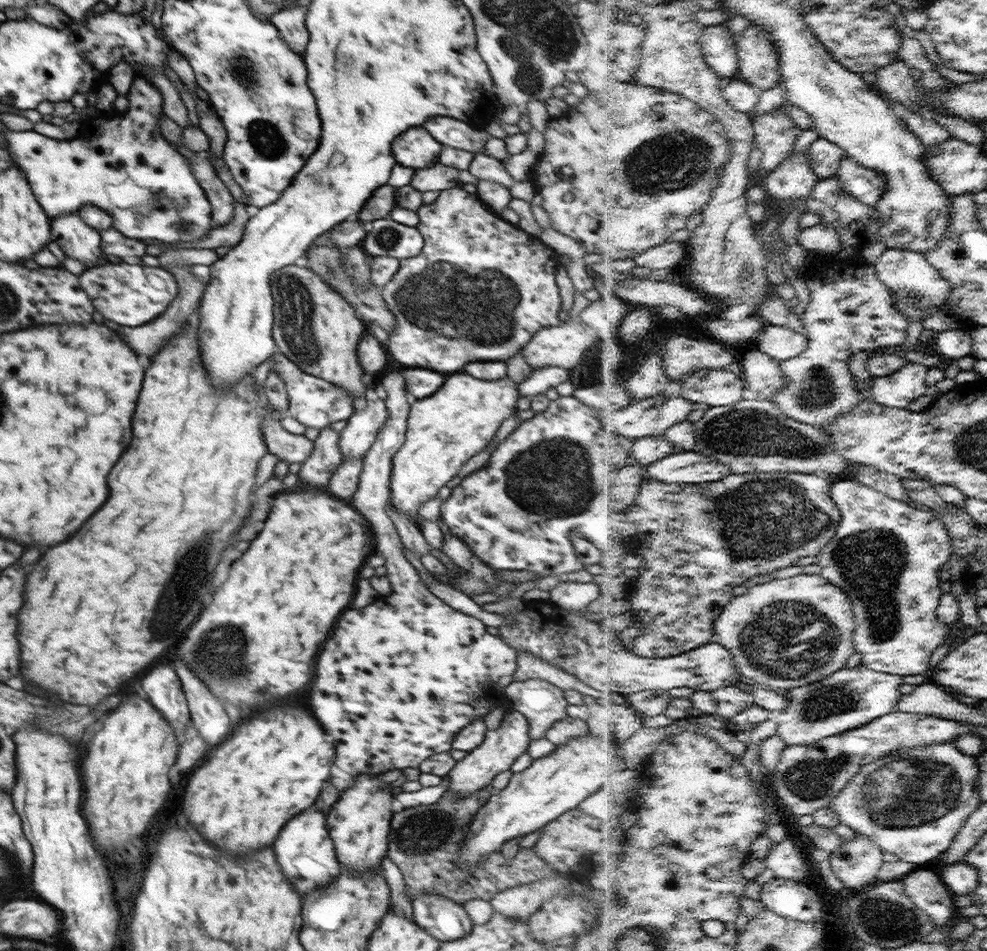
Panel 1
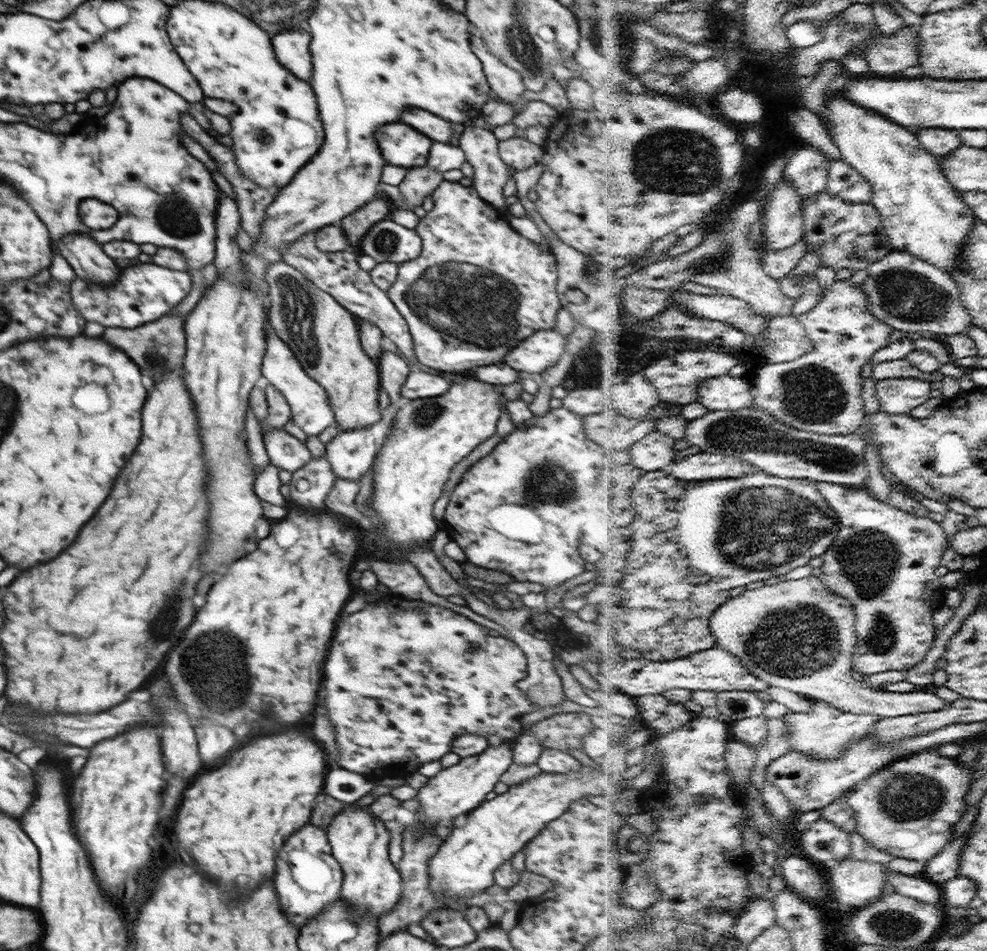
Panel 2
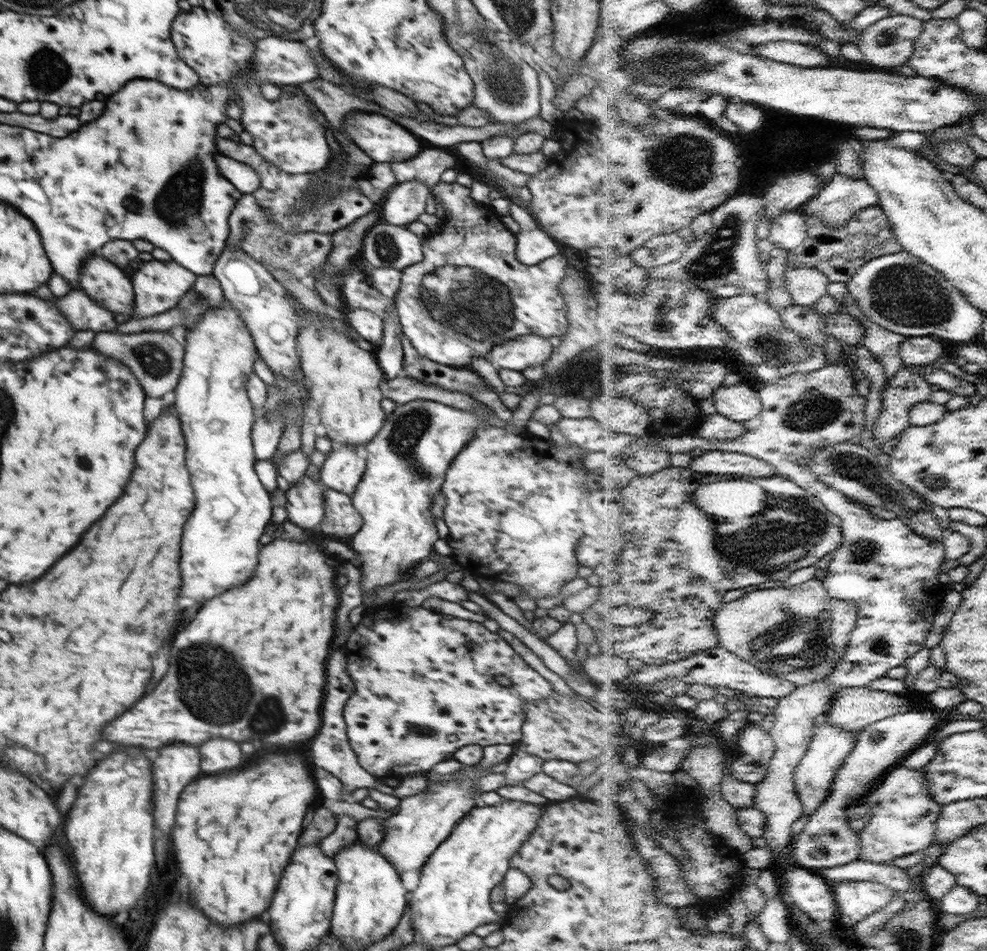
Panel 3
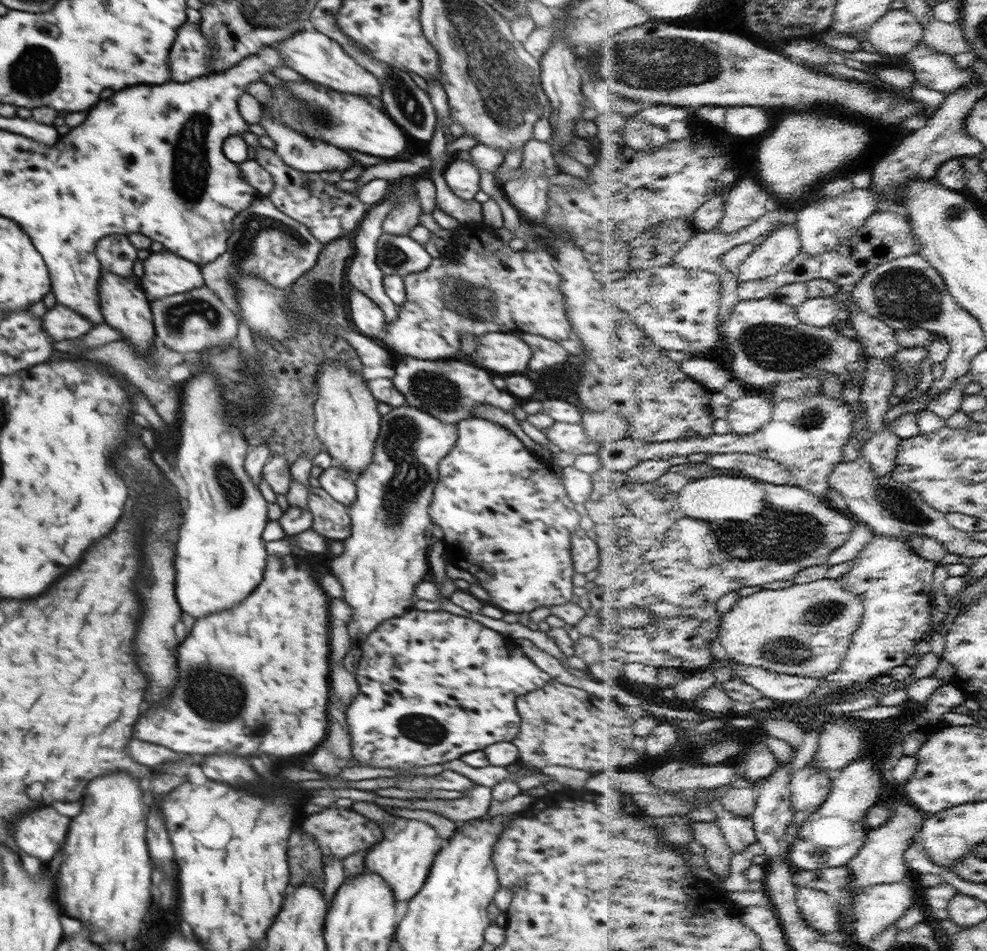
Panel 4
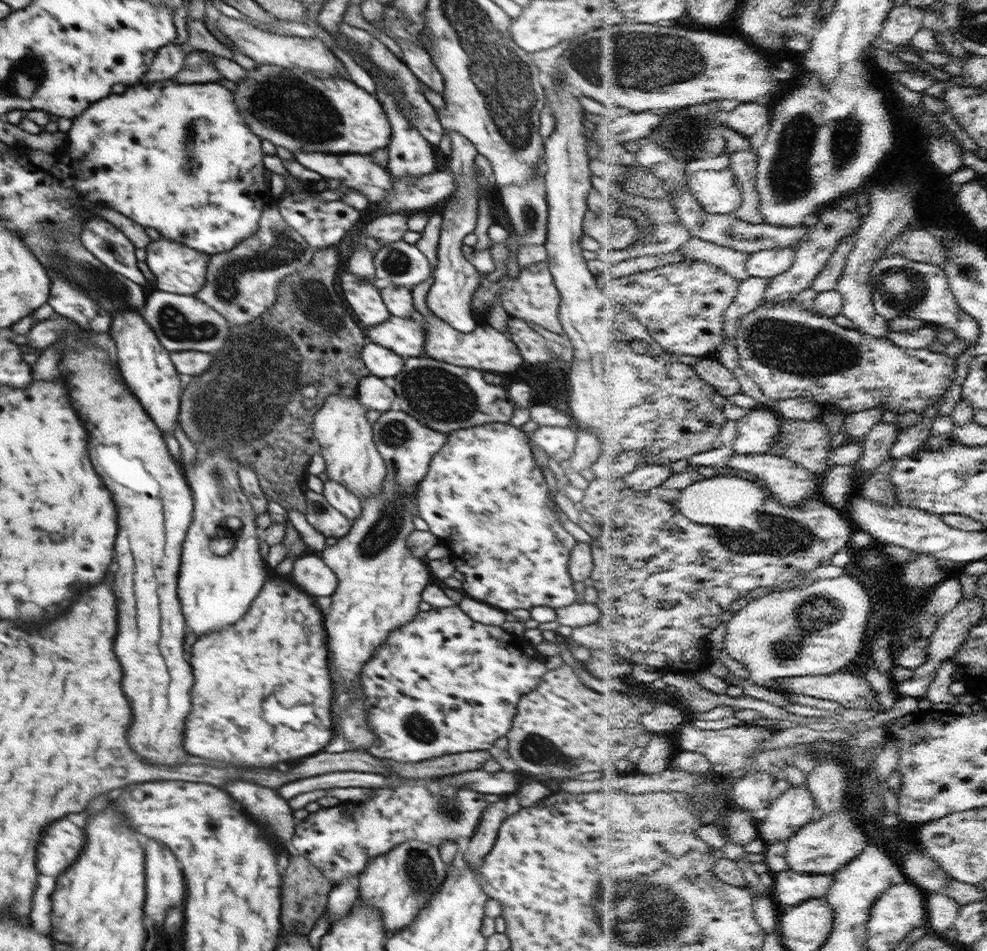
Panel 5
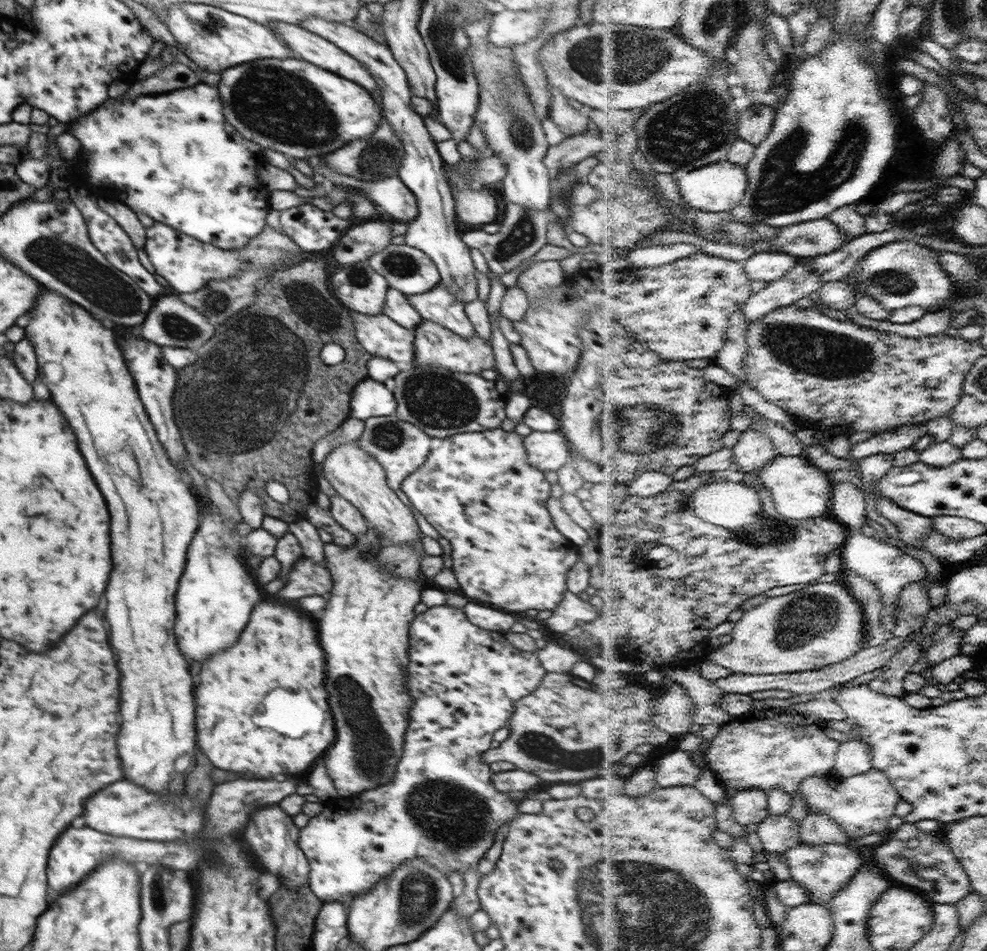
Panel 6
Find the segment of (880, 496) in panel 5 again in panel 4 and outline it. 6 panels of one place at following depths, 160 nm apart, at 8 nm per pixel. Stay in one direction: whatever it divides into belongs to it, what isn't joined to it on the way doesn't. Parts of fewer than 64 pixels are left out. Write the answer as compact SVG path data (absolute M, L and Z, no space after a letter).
M886 424L886 431L869 438L862 447L861 453L874 464L880 476L894 475L898 467L898 456L903 439Z

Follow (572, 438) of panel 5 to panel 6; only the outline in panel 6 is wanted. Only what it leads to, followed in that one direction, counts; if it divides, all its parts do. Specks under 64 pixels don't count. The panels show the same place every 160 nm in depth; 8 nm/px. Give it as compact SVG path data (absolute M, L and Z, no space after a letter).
M560 430L552 432L532 431L530 435L524 437L524 447L526 447L527 461L536 469L546 472L546 470L557 470L571 459L571 446L568 445L566 437Z

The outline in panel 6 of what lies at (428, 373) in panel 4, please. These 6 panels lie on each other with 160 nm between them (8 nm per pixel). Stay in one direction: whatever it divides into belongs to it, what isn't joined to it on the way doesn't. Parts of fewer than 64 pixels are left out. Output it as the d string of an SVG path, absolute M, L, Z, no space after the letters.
M414 364L402 366L389 385L397 402L396 417L414 424L432 439L498 429L507 418L505 406L510 395L509 384L500 377L493 381L478 374Z

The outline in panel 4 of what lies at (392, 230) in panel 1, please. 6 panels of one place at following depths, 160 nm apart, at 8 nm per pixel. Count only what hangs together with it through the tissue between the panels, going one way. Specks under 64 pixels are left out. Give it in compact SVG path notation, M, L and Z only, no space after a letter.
M380 234L377 242L377 265L384 273L401 277L422 272L431 263L432 256L423 247L408 236L396 236L395 234Z

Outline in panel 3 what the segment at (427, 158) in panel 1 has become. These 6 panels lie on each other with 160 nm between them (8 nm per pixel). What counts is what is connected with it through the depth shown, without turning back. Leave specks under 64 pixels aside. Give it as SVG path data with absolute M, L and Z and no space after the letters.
M349 111L344 115L342 128L352 138L352 142L376 162L402 162L414 158L422 148L422 142L416 140L414 134L410 134L403 126L385 115L380 116L380 113L362 114L362 111Z

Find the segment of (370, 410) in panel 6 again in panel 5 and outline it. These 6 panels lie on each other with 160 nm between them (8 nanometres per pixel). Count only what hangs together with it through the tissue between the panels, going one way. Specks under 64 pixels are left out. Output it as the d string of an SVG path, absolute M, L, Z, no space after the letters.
M368 375L360 379L356 397L367 410L378 410L383 413L392 408L396 393L385 379Z

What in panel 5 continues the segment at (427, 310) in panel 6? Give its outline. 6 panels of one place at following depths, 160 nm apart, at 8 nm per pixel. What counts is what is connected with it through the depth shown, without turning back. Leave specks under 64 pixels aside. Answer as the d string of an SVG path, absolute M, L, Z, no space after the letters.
M446 130L451 140L450 166L457 189L451 194L443 210L439 245L437 246L438 263L433 271L434 282L426 294L428 308L452 328L467 333L473 331L478 322L471 313L473 296L480 286L481 274L462 254L463 238L473 233L477 226L478 199L481 196L480 186L473 182L473 168L477 155L476 147L463 134L455 130Z

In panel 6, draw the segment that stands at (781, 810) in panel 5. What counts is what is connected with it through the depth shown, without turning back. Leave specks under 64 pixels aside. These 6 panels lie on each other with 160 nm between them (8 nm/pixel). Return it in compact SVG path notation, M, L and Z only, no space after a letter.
M789 813L770 816L756 828L765 851L786 854L803 843L801 821Z

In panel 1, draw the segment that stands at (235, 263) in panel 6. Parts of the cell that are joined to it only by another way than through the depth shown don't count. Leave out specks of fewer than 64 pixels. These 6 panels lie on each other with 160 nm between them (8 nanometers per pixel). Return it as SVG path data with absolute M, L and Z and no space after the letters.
M104 264L86 269L79 276L82 290L106 320L122 326L142 326L164 312L176 298L179 286L176 277L163 267Z

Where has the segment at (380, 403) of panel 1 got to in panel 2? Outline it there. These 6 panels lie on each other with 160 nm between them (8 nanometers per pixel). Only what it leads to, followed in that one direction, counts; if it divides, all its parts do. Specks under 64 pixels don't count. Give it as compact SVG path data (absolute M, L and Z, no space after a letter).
M371 427L340 431L325 446L326 459L337 478L356 482L371 470L378 452Z

